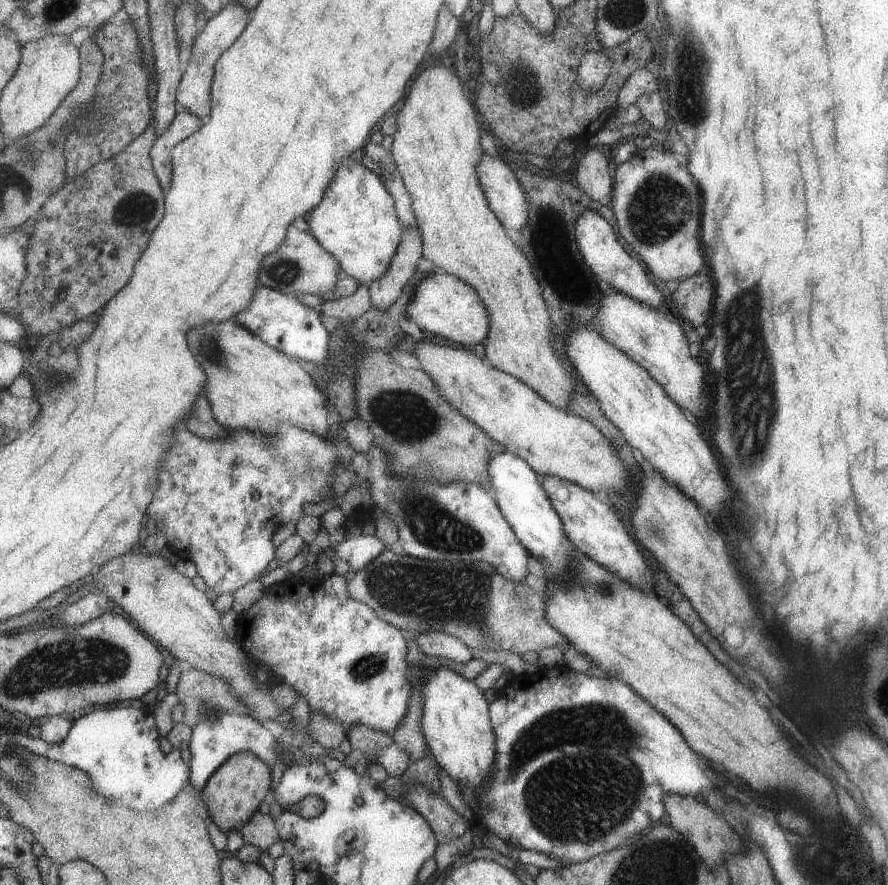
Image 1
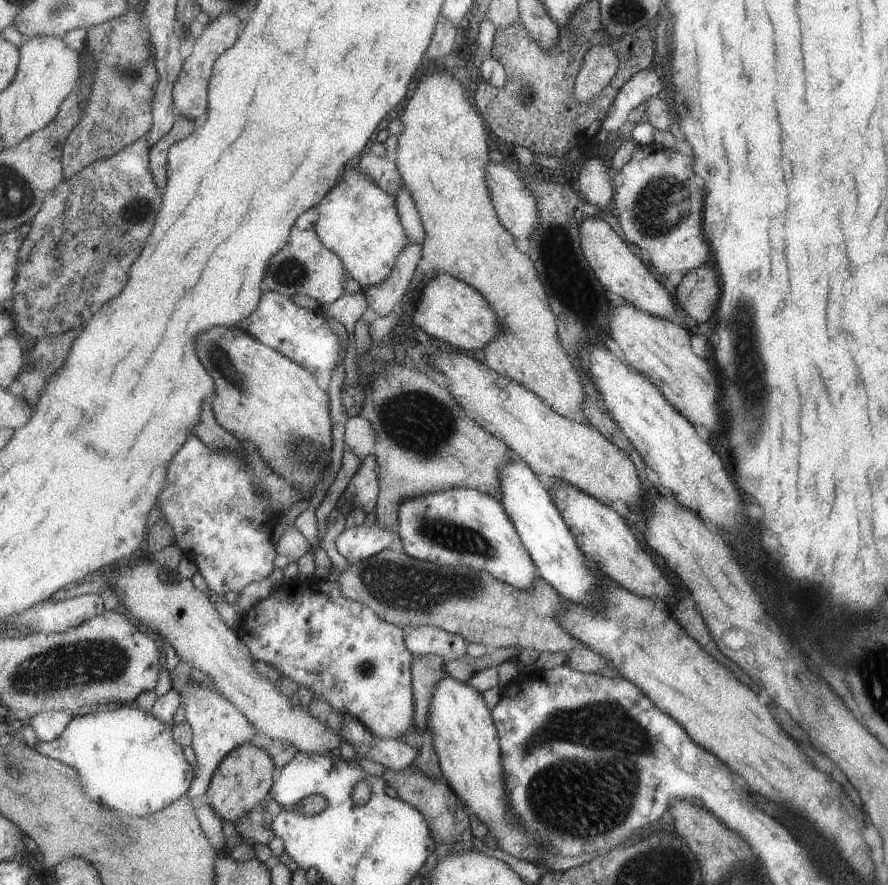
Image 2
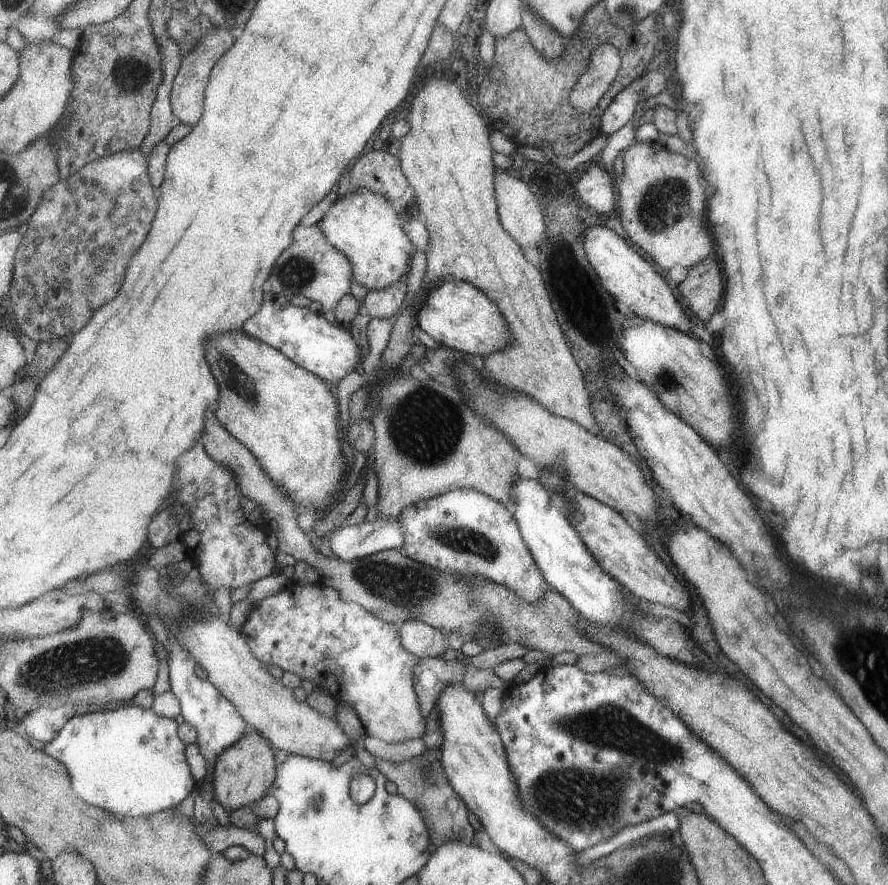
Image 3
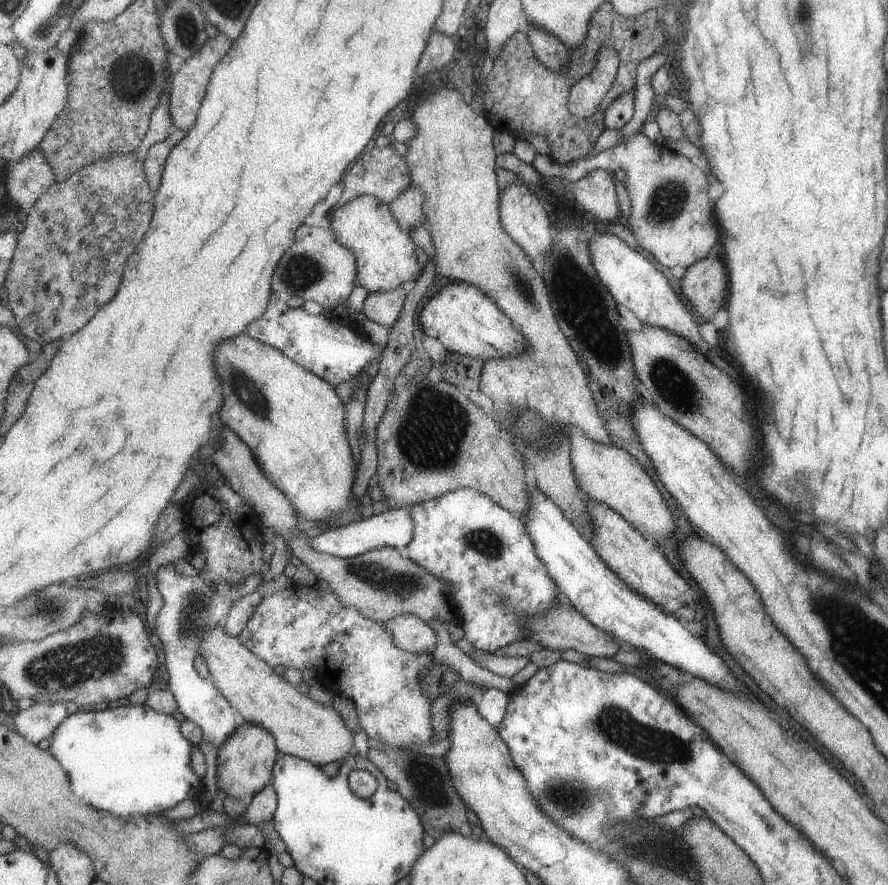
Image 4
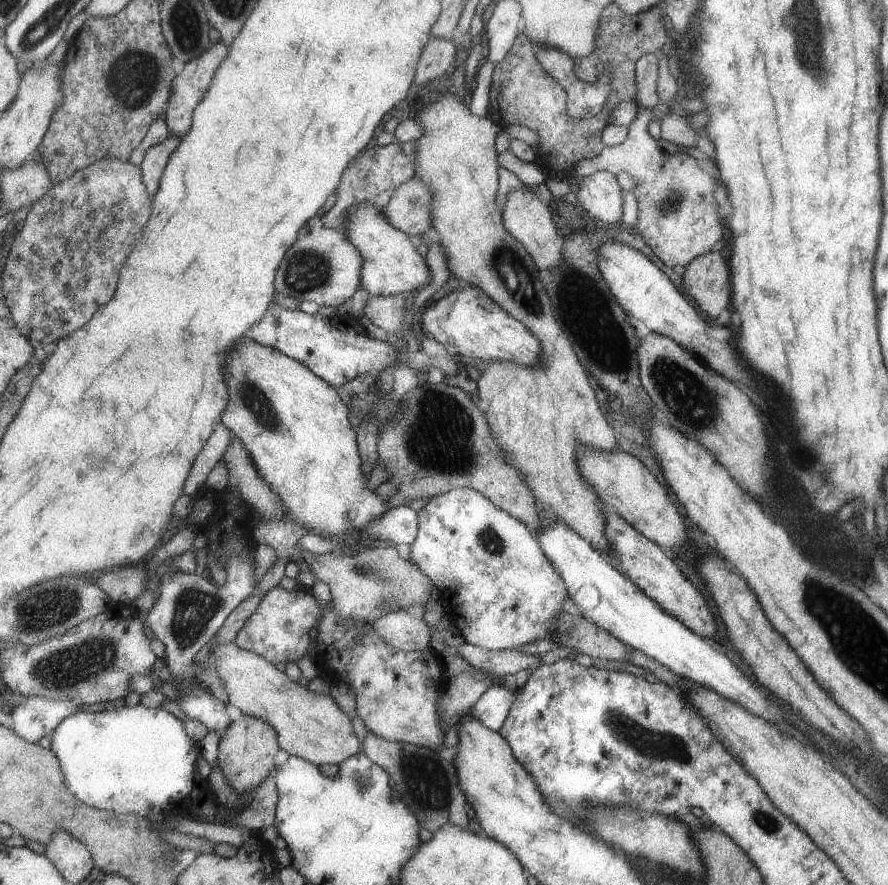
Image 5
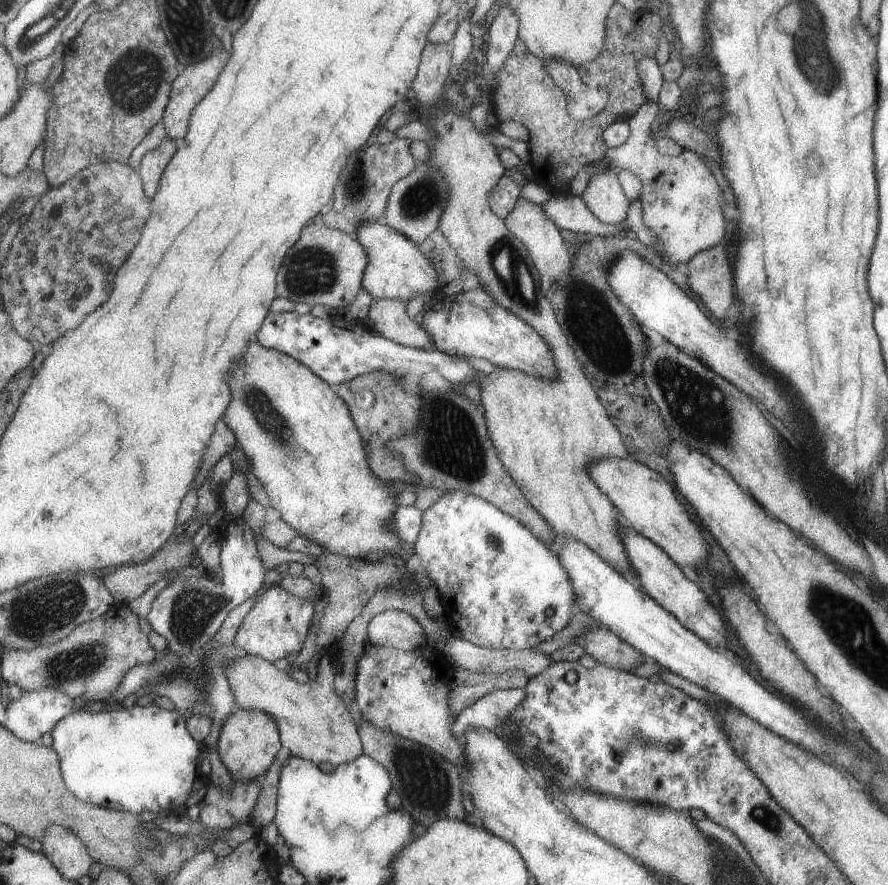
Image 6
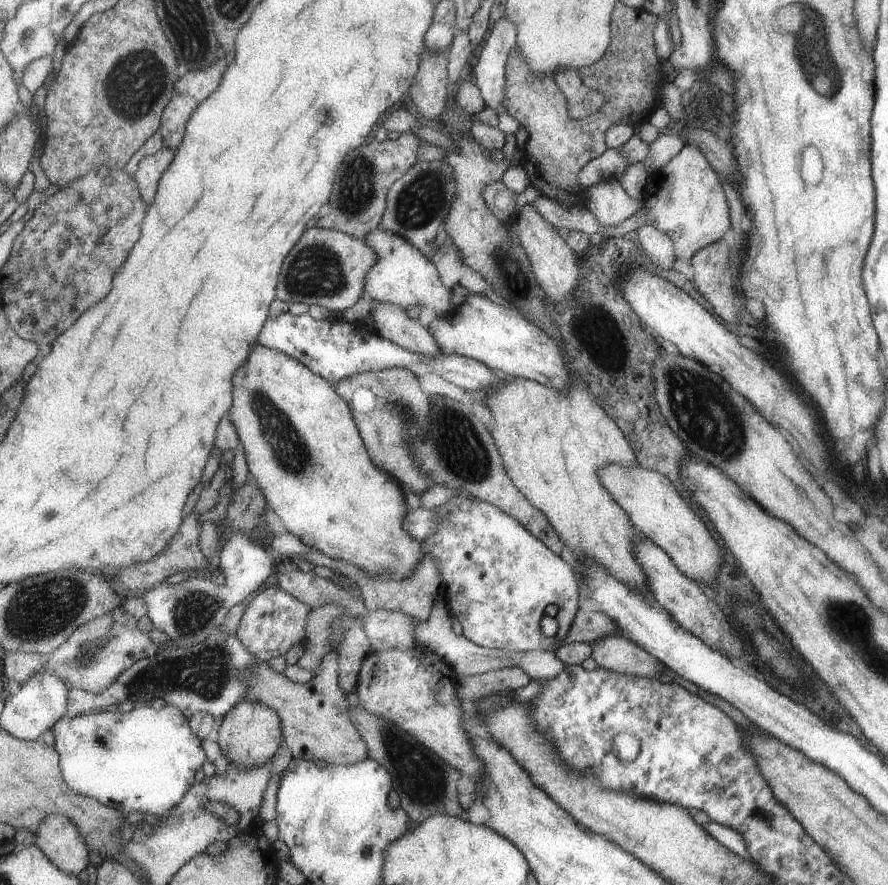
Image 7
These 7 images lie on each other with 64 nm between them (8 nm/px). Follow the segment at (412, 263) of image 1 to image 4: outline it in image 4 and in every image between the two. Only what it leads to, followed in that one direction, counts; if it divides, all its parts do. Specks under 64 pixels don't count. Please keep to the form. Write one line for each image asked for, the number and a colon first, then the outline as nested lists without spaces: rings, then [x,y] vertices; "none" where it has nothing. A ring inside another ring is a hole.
2: [[[409,244],[407,252],[399,260],[399,268],[395,268],[395,276],[391,276],[389,282],[369,288],[365,292],[367,302],[369,302],[369,312],[373,312],[375,316],[381,316],[381,318],[393,314],[393,308],[397,308],[401,304],[403,296],[407,294],[407,290],[411,286],[415,268],[417,268],[419,260],[423,258],[423,250],[425,248],[421,244]]]
3: [[[401,280],[393,288],[369,292],[365,298],[365,308],[373,320],[393,320],[399,314],[407,298],[407,282]]]
4: [[[397,288],[393,292],[379,292],[379,294],[369,294],[363,312],[369,316],[369,320],[387,326],[389,330],[397,324],[401,318],[401,310],[405,304],[409,288]]]

